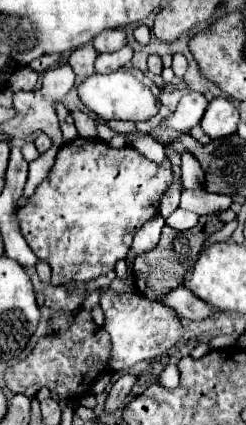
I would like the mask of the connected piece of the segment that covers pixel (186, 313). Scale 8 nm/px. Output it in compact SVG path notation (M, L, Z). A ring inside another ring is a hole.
M185 286L171 290L161 302L165 306L177 310L177 314L185 320L205 320L217 312L211 304L207 304L201 298L197 298L195 294L191 294L191 290L187 290ZM207 308L209 308L209 314L207 314Z

